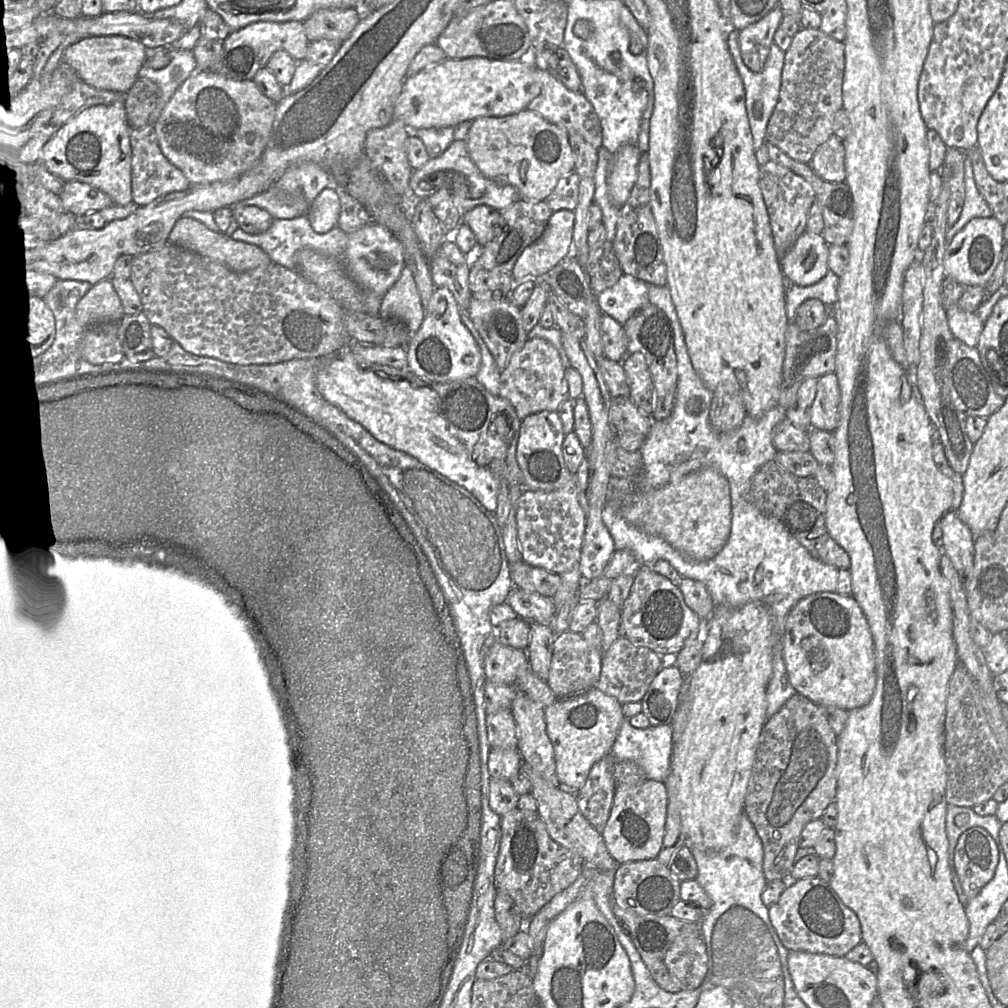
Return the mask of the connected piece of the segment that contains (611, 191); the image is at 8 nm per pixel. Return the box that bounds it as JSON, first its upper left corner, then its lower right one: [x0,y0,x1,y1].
[607,144,640,208]

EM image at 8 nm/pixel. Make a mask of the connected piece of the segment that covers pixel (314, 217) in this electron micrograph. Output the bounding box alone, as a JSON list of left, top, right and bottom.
[308,186,340,233]

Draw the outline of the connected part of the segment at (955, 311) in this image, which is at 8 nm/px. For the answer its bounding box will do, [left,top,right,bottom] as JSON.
[946,306,983,347]

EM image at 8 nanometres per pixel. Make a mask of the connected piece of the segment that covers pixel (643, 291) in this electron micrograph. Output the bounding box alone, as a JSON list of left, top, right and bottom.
[596,273,649,325]

